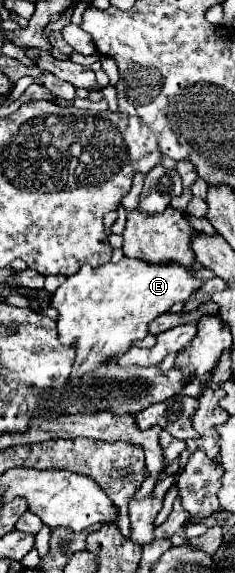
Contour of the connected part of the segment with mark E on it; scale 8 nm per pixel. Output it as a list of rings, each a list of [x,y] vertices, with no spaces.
[[[121,258],[117,264],[107,262],[99,268],[89,264],[81,266],[73,276],[63,282],[53,298],[51,306],[57,308],[59,340],[65,346],[77,342],[77,358],[71,376],[83,376],[95,370],[103,360],[125,354],[135,340],[147,336],[147,326],[159,314],[169,312],[177,302],[185,302],[195,290],[203,286],[197,270],[185,270],[185,266],[151,264],[139,258]]]

